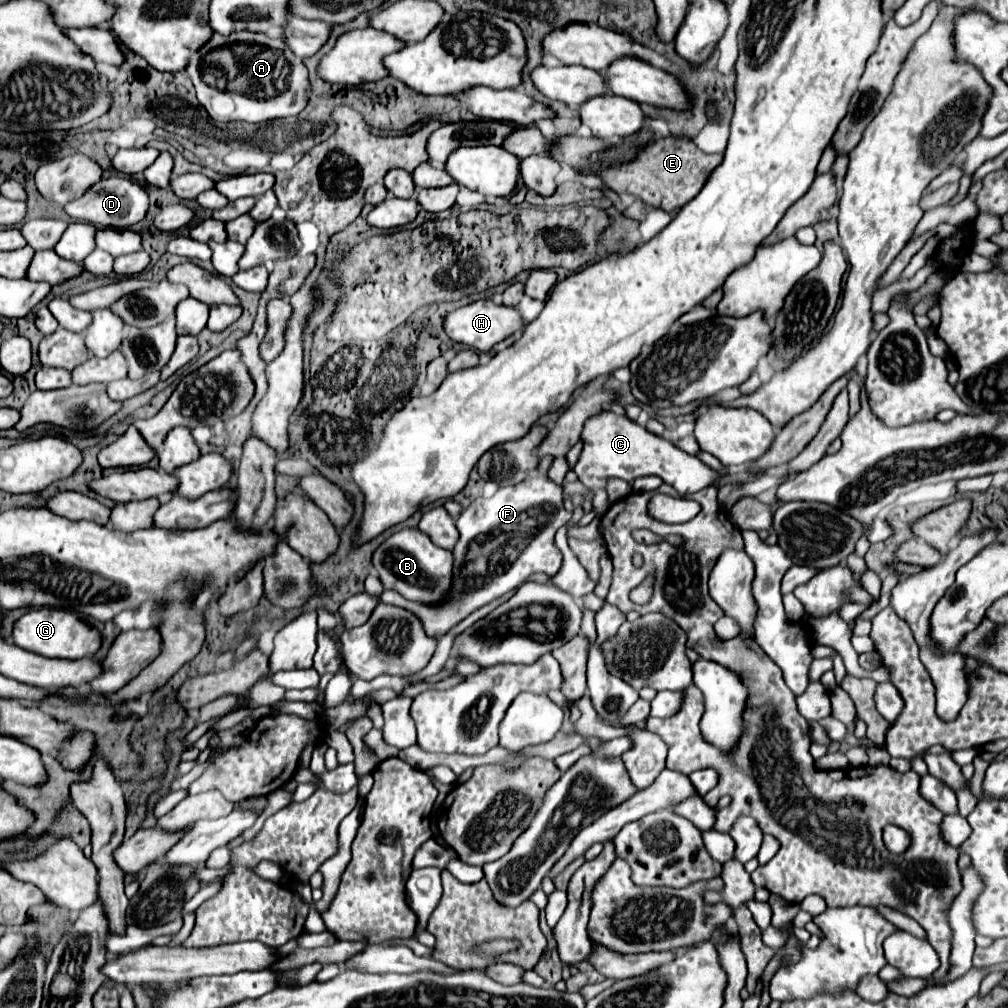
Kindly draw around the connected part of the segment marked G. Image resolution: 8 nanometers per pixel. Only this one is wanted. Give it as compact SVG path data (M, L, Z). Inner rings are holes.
M37 608L23 614L13 626L13 642L29 652L41 654L45 658L91 658L101 646L99 630L83 622L75 612L55 610L55 608Z

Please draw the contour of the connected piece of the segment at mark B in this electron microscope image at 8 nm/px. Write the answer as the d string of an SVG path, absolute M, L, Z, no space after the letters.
M403 528L395 532L373 554L373 566L379 572L379 580L387 590L395 590L407 600L417 600L425 604L441 600L445 588L449 588L451 564L451 552L435 546L425 532L419 532L419 528Z

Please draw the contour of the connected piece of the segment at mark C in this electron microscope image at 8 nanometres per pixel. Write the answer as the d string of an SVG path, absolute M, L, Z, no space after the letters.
M603 410L591 416L583 426L581 442L583 442L583 450L573 470L577 478L593 494L593 500L591 500L593 511L585 513L574 527L586 526L596 516L601 518L609 510L611 502L607 498L607 482L611 478L633 482L635 478L641 478L641 476L659 476L665 484L671 484L679 494L693 494L699 488L705 488L719 478L719 474L713 472L709 466L705 466L699 458L689 456L687 452L677 448L673 442L661 436L655 436L645 426L639 426L627 416L617 416L613 410Z

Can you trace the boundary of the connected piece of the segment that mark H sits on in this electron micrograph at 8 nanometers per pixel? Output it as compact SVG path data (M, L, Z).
M477 300L467 306L461 306L453 312L449 312L443 322L443 330L453 342L465 344L479 352L489 352L497 342L505 340L519 328L521 328L521 316L515 312L515 308L495 306L491 300Z

